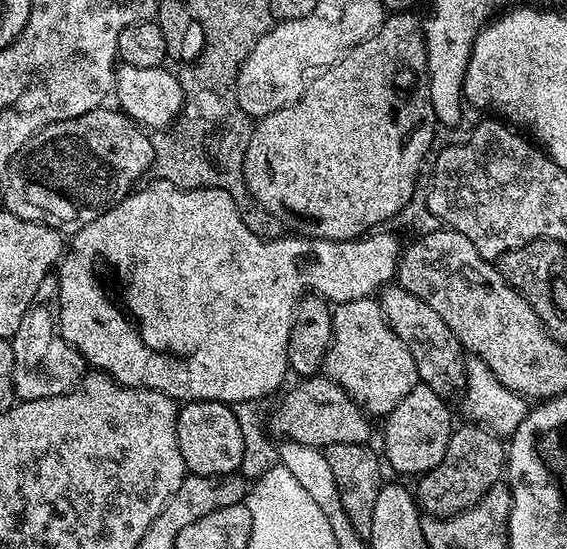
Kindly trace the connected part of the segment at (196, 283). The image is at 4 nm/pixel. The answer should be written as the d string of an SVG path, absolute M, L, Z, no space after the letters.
M151 180L151 185L143 184L126 194L118 204L104 215L92 219L80 232L69 238L68 248L56 273L58 313L56 325L63 340L69 342L81 353L85 364L101 371L107 377L129 389L155 389L174 398L175 402L225 401L237 406L237 401L258 401L269 393L274 393L282 385L282 376L288 373L288 339L285 334L290 327L294 309L304 295L325 297L331 303L355 301L361 297L377 294L383 287L395 280L398 272L400 244L386 231L374 231L353 241L323 241L320 237L274 237L265 241L258 233L253 233L238 218L238 205L234 193L229 189L177 189L172 183Z

